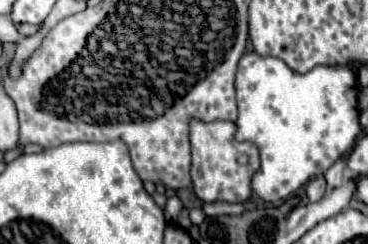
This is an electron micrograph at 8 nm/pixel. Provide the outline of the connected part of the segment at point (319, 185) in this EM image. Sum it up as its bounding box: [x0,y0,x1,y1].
[305,177,327,201]

